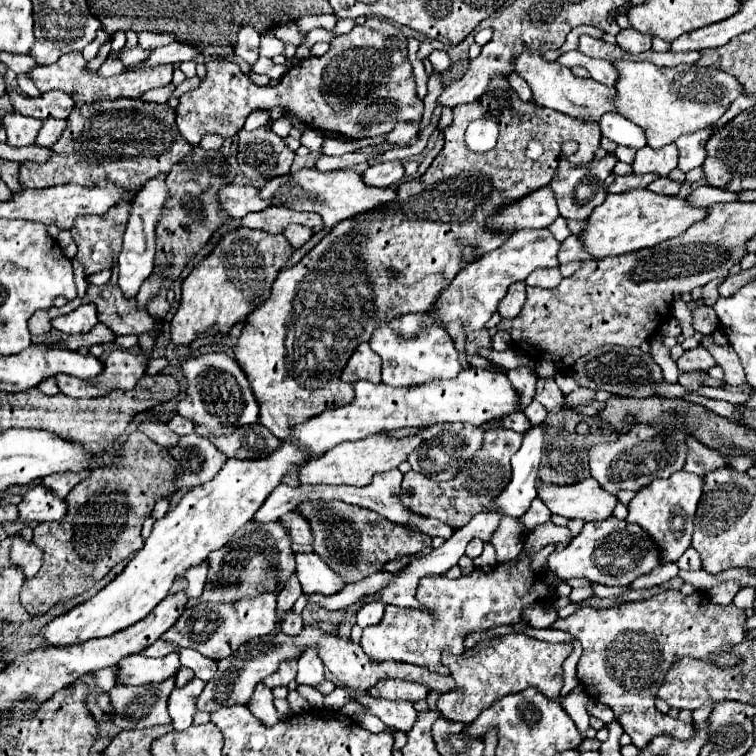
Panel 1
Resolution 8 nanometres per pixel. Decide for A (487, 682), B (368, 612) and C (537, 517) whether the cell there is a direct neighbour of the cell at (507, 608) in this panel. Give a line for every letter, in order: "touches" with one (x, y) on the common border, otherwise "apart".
A: touches (451, 653)
B: touches (378, 621)
C: touches (538, 525)

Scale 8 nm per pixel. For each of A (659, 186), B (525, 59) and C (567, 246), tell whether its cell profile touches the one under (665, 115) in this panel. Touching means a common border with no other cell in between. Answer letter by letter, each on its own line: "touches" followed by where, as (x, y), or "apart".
A: apart
B: touches (610, 99)
C: apart

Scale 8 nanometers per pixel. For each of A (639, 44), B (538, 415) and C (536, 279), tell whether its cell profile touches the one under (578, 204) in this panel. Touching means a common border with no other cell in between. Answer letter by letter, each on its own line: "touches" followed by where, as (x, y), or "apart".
A: apart
B: apart
C: apart

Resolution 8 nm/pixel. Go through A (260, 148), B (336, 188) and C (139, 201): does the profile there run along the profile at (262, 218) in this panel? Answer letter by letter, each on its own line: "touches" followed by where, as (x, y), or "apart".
A: apart
B: touches (300, 210)
C: apart

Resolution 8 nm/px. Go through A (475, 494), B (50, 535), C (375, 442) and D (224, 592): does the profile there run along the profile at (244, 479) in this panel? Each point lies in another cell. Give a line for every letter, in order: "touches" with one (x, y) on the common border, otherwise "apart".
A: touches (494, 418)
B: touches (138, 549)
C: touches (340, 443)
D: touches (229, 538)

